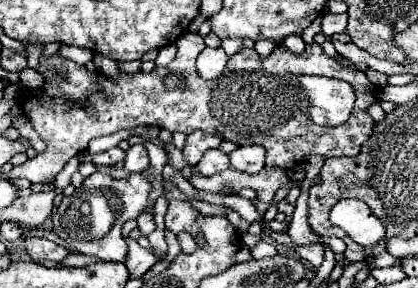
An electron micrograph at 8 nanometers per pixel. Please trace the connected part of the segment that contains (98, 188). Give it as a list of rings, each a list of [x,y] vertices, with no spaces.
[[[149,168],[121,180],[101,172],[91,174],[71,196],[63,196],[57,212],[53,214],[53,232],[81,254],[97,256],[103,262],[123,262],[127,242],[121,238],[121,228],[127,220],[137,220],[149,206],[153,184],[147,172]]]

